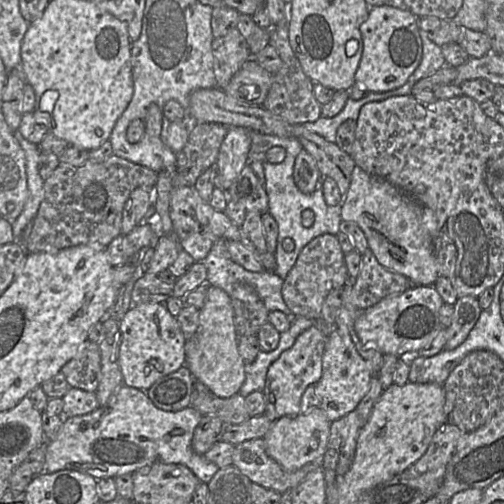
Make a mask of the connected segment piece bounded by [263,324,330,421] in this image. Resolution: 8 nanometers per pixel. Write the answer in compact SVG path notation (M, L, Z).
M319 324L312 325L296 338L291 348L281 353L269 366L263 394L266 402L265 414L272 421L300 414L303 393L309 386L315 385L322 376L322 358L329 331Z

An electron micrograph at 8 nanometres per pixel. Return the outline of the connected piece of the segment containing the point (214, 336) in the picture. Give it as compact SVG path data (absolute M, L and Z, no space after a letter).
M209 286L205 304L200 310L197 330L185 344L185 366L197 381L220 398L238 394L246 379L245 362L238 351L238 338L230 296L218 287Z

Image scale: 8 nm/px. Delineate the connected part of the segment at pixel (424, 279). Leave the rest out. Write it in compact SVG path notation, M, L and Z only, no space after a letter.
M355 165L349 190L342 196L341 218L344 222L356 223L362 229L369 249L382 267L403 275L412 286L433 286L440 277L434 254L437 235L435 213L388 181L368 174Z

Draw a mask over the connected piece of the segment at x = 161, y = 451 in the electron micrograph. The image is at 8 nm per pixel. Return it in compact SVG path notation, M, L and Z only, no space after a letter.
M122 384L107 405L99 406L85 415L64 418L56 438L46 441L47 451L43 473L69 469L89 474L98 480L132 474L154 462L163 462L183 464L196 475L201 483L208 483L220 468L192 449L191 442L194 430L201 421L201 413L191 406L178 412L161 410L153 404L146 392Z

